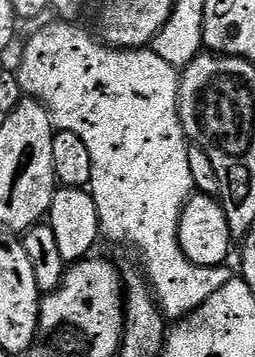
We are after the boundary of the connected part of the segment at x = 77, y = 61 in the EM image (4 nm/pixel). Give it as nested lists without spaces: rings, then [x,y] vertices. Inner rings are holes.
[[[67,20],[54,21],[49,23],[48,26],[41,27],[23,46],[23,55],[19,58],[19,70],[17,69],[17,77],[23,93],[28,98],[36,98],[46,108],[51,117],[51,125],[56,130],[73,132],[76,136],[81,136],[81,140],[85,140],[85,148],[89,148],[89,157],[93,160],[93,176],[91,177],[89,189],[93,200],[97,204],[99,229],[106,237],[108,234],[115,242],[128,242],[139,253],[139,258],[143,261],[142,273],[145,275],[158,301],[160,310],[171,320],[178,320],[187,317],[189,314],[194,314],[195,309],[201,304],[205,304],[205,300],[209,300],[209,296],[213,296],[213,292],[217,292],[217,288],[225,288],[225,284],[233,274],[232,271],[227,271],[228,267],[226,265],[198,266],[193,264],[185,256],[185,252],[181,252],[179,217],[185,208],[185,204],[190,200],[195,190],[195,185],[193,184],[193,176],[189,176],[189,152],[187,151],[189,139],[186,132],[183,131],[183,125],[179,119],[180,71],[174,66],[165,64],[165,60],[161,60],[161,56],[157,56],[154,49],[121,50],[104,44],[98,37],[95,37],[96,39],[90,38],[81,27],[75,26],[79,24],[72,24]]]

